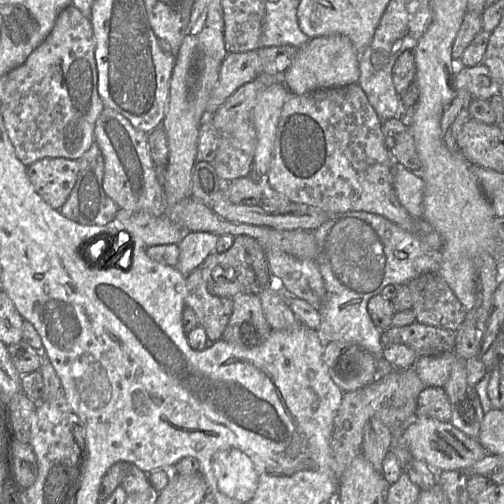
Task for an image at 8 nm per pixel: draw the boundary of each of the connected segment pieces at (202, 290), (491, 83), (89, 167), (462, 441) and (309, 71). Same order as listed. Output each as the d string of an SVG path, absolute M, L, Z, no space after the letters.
M199 269L187 276L185 306L197 316L212 342L222 339L233 311L231 299L211 295Z
M478 64L471 67L459 66L453 79L454 89L466 89L472 98L490 100L494 95L500 95L500 87L497 81L492 77L488 68L484 64Z
M93 143L77 161L79 162L77 181L68 200L59 209L60 213L82 225L103 226L112 222L119 208L103 188L104 159L101 150L96 143Z
M416 417L401 433L400 441L414 459L424 461L436 472L465 470L488 455L478 440L470 438L450 422L441 422L433 418Z
M327 35L309 39L308 43L299 49L291 66L284 72L284 84L290 92L305 94L318 89L343 87L358 84L359 54L350 39L343 35Z

